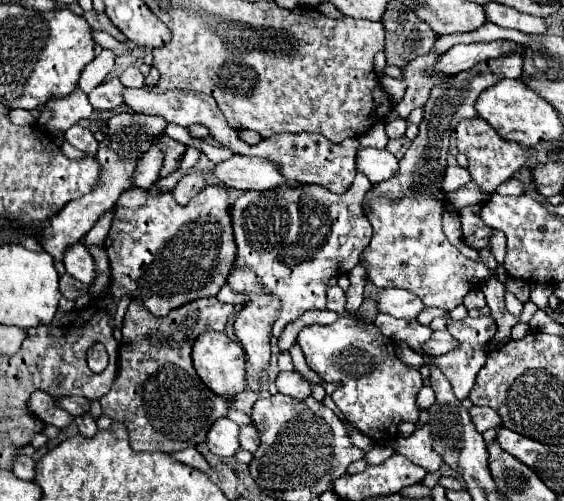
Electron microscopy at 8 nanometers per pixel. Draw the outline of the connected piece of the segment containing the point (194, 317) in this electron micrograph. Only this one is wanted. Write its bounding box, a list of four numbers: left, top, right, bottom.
[100,296,234,452]

